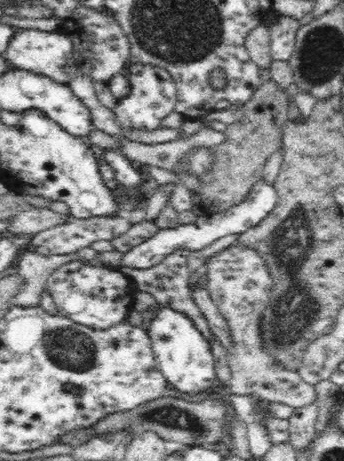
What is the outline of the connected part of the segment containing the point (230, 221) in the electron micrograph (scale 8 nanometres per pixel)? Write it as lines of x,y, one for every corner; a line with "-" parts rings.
260,179
252,186
246,198
238,205
232,206
223,212
206,213
191,224
178,224
175,227
160,229
154,236
126,252
122,258
122,263
129,268
145,270
157,266
171,253
180,248
186,248
190,251
203,250
205,246
213,244
215,240
219,240
223,236
241,234
247,232
249,228
257,226
274,209
277,200
278,196
275,187
264,179

